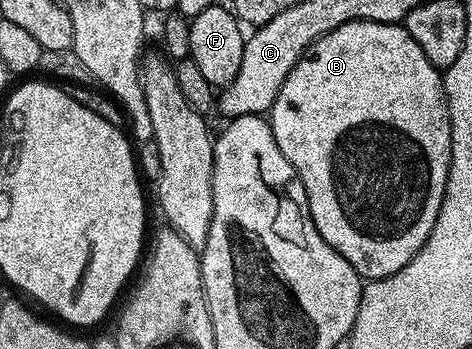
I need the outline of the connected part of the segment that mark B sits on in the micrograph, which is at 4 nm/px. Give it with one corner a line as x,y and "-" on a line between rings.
353,20
344,26
336,26
336,30
324,34
316,43
311,44
296,62
284,86
280,86
280,94
276,94
276,102
270,107
268,119
272,134
276,138
276,146
280,146
284,158
292,162
304,186
308,210
312,214
316,230
320,230
320,238
324,238
324,242
328,242
332,250
339,252
366,282
383,280
384,277
396,274
401,268
408,266
410,259
422,249
424,242
430,237
446,193
452,154
452,130
443,73
434,68
432,62
428,62
428,54
424,54
424,50
416,46
416,38
408,34
406,27
401,23
385,24
371,20

